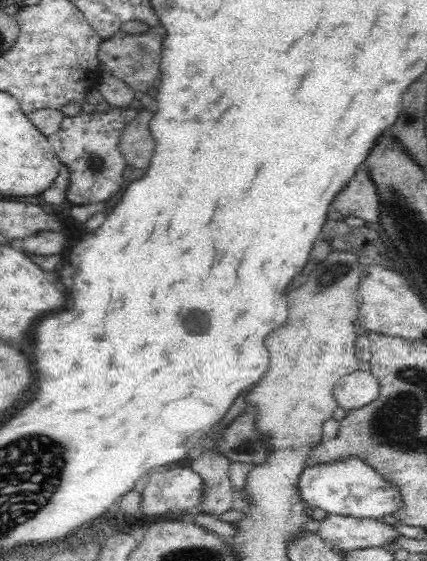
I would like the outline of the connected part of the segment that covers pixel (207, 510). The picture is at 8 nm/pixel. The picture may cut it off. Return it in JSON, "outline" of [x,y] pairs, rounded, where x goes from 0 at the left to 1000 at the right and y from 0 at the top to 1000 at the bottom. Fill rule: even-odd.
{"outline":[[[475,799],[471,813],[447,825],[447,836],[473,854],[464,909],[475,916],[508,922],[534,914],[550,897],[553,881],[534,845],[536,827],[532,816],[489,799]]]}

